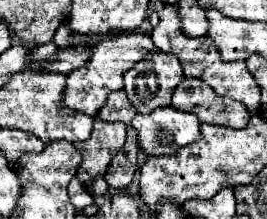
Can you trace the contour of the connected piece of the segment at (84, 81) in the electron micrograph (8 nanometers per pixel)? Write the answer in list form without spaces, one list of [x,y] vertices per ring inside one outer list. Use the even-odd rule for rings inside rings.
[[[118,34],[114,38],[106,38],[98,44],[94,44],[92,56],[86,60],[86,64],[76,68],[68,76],[68,84],[66,84],[66,90],[64,90],[66,108],[88,114],[88,116],[96,116],[98,108],[102,108],[102,104],[106,104],[104,102],[106,96],[110,92],[124,88],[122,74],[126,70],[130,70],[138,60],[142,60],[142,56],[150,50],[156,50],[156,46],[152,44],[150,36],[144,36],[144,34]]]

